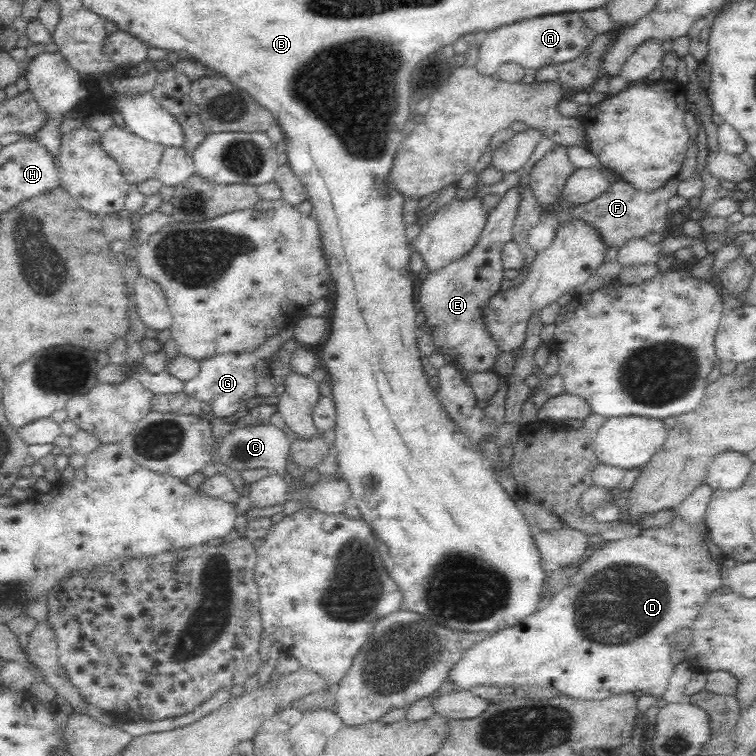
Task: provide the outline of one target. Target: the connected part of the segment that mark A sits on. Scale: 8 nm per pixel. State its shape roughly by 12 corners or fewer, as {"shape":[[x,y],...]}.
{"shape":[[578,13],[516,22],[483,35],[474,68],[534,72],[566,63],[597,34]]}

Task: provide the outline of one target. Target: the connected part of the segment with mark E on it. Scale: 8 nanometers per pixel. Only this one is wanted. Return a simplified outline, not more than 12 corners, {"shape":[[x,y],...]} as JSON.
{"shape":[[516,185],[472,250],[421,280],[420,323],[465,382],[493,372]]}

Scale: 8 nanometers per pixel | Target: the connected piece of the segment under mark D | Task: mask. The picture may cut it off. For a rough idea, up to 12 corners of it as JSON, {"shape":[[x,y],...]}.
{"shape":[[707,520],[605,541],[448,677],[662,695],[726,567]]}

